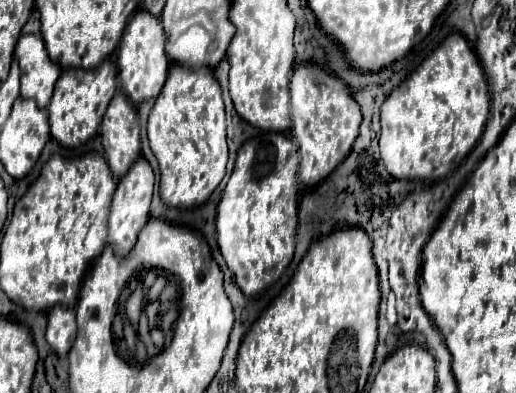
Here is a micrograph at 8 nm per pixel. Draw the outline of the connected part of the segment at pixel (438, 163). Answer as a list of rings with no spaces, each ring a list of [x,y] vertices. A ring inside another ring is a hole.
[[[450,34],[410,76],[404,84],[392,90],[380,108],[380,156],[386,170],[398,178],[424,178],[438,180],[452,172],[466,154],[476,146],[484,132],[484,124],[490,112],[490,94],[484,78],[484,70],[470,48],[470,42],[460,34]]]

